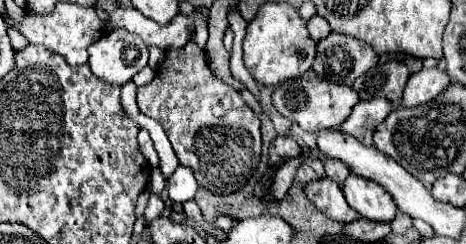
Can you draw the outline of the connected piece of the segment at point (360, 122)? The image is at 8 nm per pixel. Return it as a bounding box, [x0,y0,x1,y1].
[339,97,393,145]

